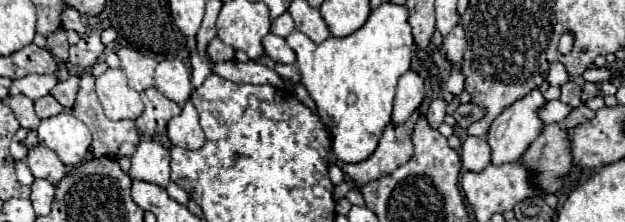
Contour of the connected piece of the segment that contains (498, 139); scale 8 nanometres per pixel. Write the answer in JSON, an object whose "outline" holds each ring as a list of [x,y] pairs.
{"outline":[[[539,90],[529,92],[525,98],[513,102],[509,108],[505,108],[491,124],[489,134],[487,134],[487,142],[491,146],[491,162],[493,164],[505,164],[505,162],[513,162],[513,160],[521,160],[521,156],[525,154],[525,150],[529,148],[529,144],[541,134],[543,128],[543,120],[539,118],[539,110],[547,104],[547,100],[543,98],[543,94]]]}

